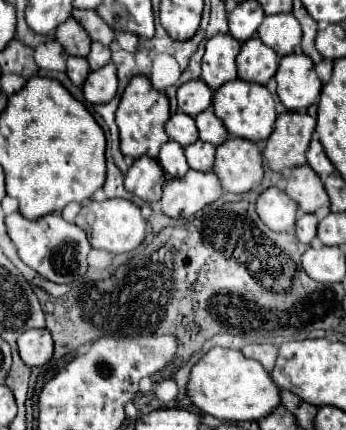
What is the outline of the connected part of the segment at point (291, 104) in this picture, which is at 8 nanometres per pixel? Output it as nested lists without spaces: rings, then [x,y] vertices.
[[[289,54],[281,58],[277,74],[277,96],[289,112],[309,108],[321,92],[321,80],[315,74],[313,62],[305,54]]]

